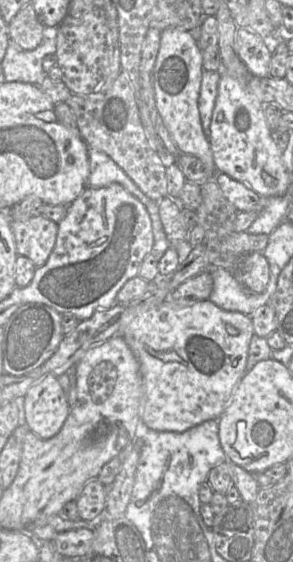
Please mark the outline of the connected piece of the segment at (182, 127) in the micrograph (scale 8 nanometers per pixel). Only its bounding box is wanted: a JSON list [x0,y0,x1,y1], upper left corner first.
[153,28,218,177]

